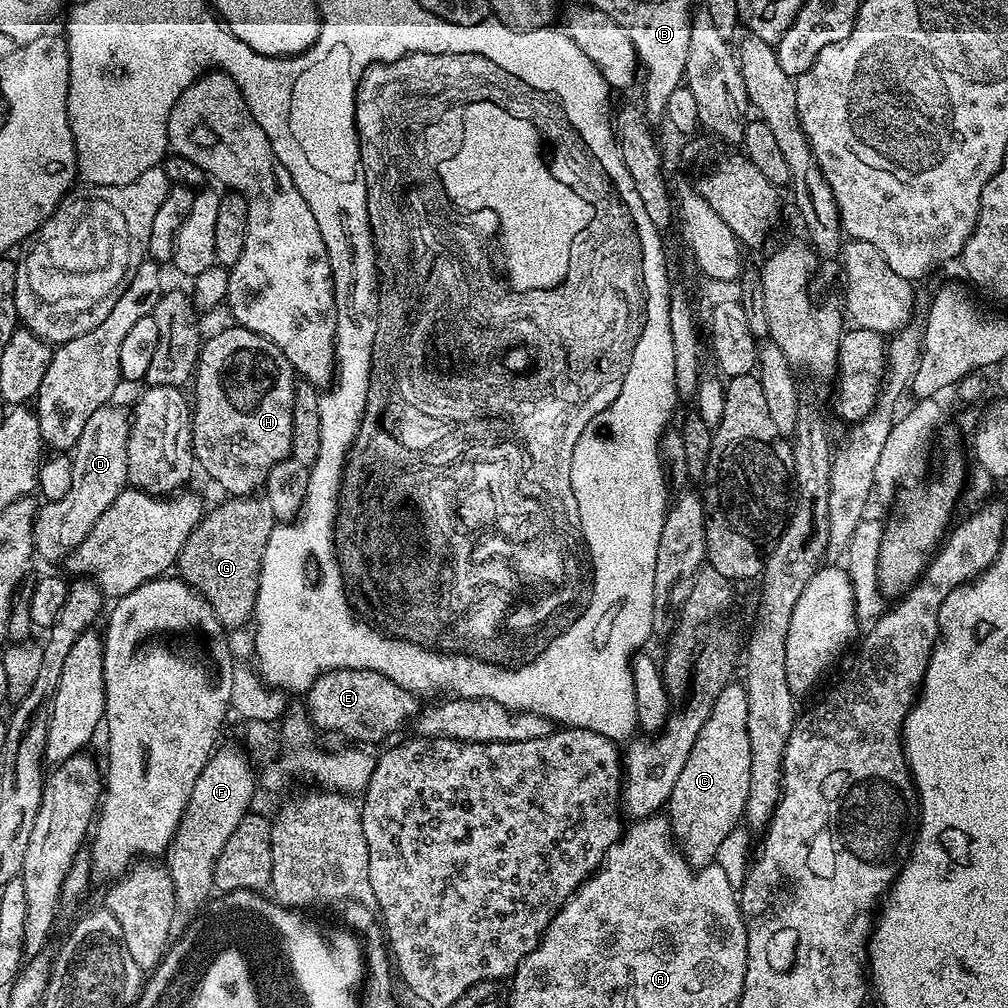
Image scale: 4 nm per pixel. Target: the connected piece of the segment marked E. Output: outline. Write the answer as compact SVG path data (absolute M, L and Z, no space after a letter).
M334 670L324 672L308 688L307 715L317 729L324 732L337 732L345 736L348 742L355 742L360 746L368 746L378 740L384 739L391 732L396 732L403 726L404 720L411 721L417 715L417 697L402 690L387 680L380 672L368 670Z

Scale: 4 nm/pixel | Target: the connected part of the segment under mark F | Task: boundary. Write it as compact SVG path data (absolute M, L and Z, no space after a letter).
M220 746L213 752L206 762L202 774L194 782L194 790L190 790L190 802L186 802L186 810L178 822L176 836L172 843L168 845L166 871L174 882L176 902L181 909L199 909L213 895L212 871L216 865L218 854L222 854L230 834L234 834L234 830L238 830L238 826L245 823L247 816L244 815L247 814L248 807L252 804L252 795L258 792L257 773L255 771L252 773L252 764L247 760L249 757L239 747L237 748Z

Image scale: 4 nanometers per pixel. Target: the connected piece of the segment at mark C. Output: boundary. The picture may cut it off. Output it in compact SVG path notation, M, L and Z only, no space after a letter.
M729 682L722 694L718 694L716 705L710 710L710 718L706 718L698 734L698 742L694 742L694 750L690 750L690 758L686 758L686 766L682 766L682 774L678 774L678 782L674 782L674 790L666 805L672 835L682 842L684 857L695 869L715 861L718 846L722 846L722 838L726 838L737 828L744 814L746 798L750 794L750 734L746 730L747 709L748 695L743 683Z

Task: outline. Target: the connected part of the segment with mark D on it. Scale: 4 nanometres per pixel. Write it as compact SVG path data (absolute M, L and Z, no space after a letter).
M104 405L90 416L79 440L72 449L72 486L68 494L52 502L43 503L35 518L35 553L50 561L65 561L69 553L86 538L94 522L117 500L128 484L126 450L129 444L131 421L125 410Z

